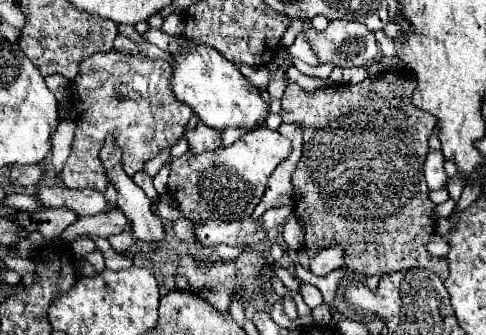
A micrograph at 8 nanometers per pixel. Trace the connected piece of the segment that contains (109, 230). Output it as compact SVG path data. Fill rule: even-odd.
M97 213L91 217L79 217L77 223L69 225L69 229L63 233L61 239L67 239L67 243L79 235L89 235L89 237L111 237L117 235L125 229L127 219L123 213Z

